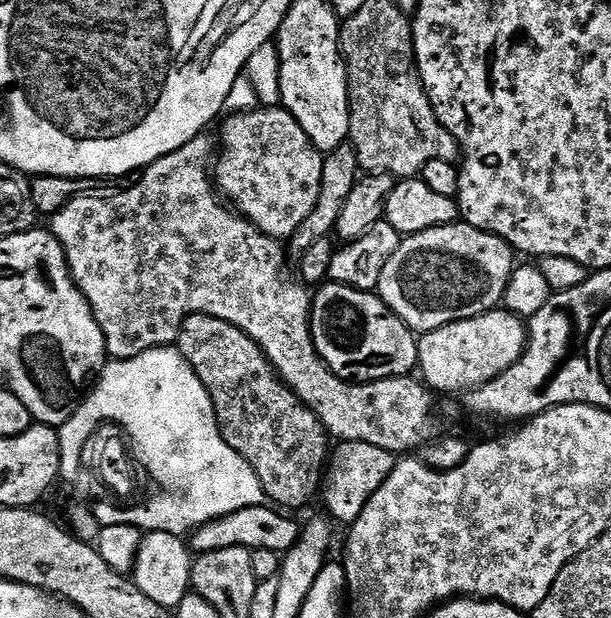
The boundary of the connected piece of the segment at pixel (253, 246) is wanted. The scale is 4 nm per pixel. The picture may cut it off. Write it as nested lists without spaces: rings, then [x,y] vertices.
[[[203,134],[192,138],[180,150],[172,150],[172,154],[161,156],[156,163],[142,172],[140,182],[136,186],[127,188],[125,192],[114,192],[107,194],[91,194],[88,196],[77,196],[68,206],[64,206],[49,221],[49,231],[54,233],[59,242],[64,246],[66,261],[70,267],[72,278],[76,286],[84,294],[86,301],[92,306],[94,317],[100,322],[100,328],[104,330],[106,339],[106,355],[116,360],[127,360],[136,358],[153,348],[164,348],[174,346],[178,343],[178,335],[184,326],[184,322],[190,316],[204,314],[212,318],[220,318],[224,322],[236,325],[248,338],[260,345],[263,352],[275,354],[274,352],[314,352],[314,330],[312,327],[312,292],[307,285],[297,279],[286,280],[286,260],[288,252],[283,241],[277,240],[275,236],[264,234],[254,223],[235,210],[220,195],[216,187],[216,181],[212,175],[212,165],[216,160],[216,140],[210,134]]]

